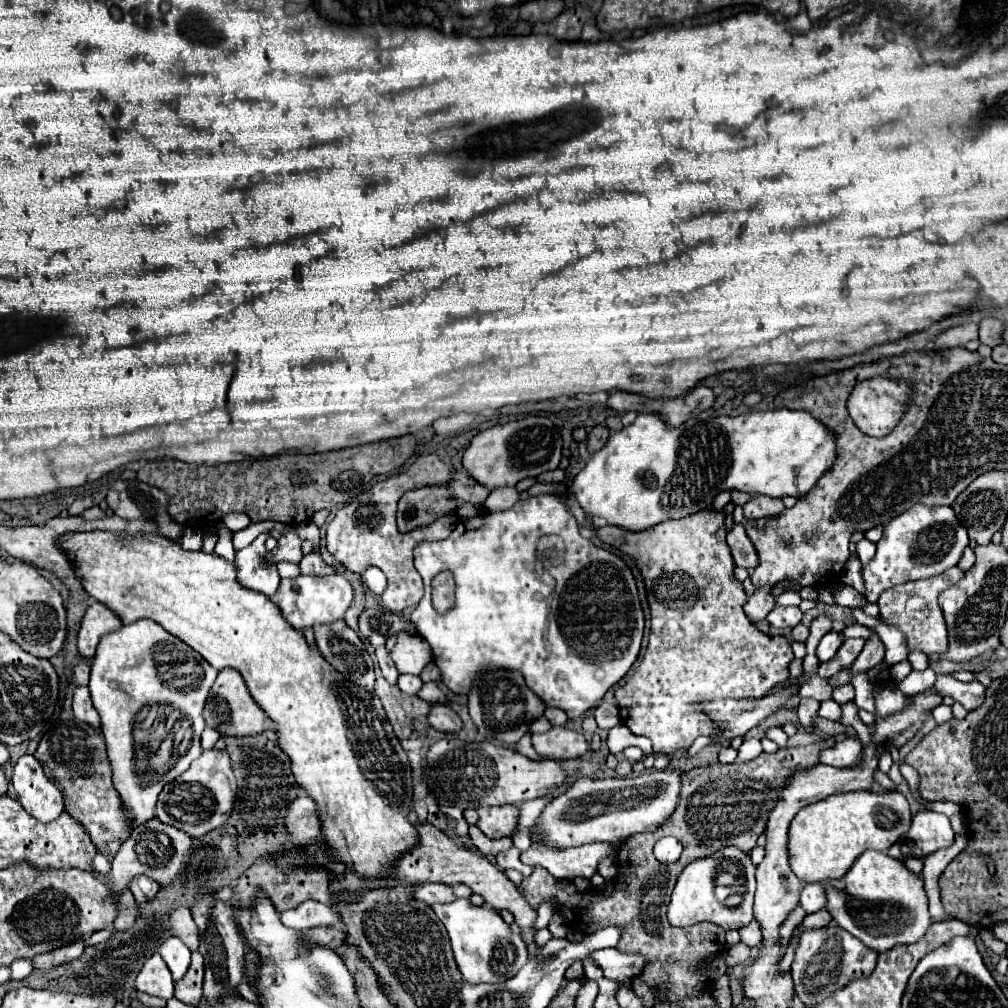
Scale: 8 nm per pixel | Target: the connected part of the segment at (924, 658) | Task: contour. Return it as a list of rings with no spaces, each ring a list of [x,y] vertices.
[[[921,651],[911,652],[908,660],[911,662],[913,670],[922,671],[929,666],[928,656]]]

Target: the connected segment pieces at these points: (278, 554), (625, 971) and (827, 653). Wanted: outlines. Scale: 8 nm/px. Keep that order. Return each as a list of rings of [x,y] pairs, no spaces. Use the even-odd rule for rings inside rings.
[[[287,526],[287,532],[281,534],[279,538],[279,544],[277,544],[277,550],[269,552],[267,558],[271,562],[281,562],[281,560],[289,560],[289,562],[299,562],[303,558],[303,550],[301,550],[301,544],[303,540],[299,538],[297,530],[293,526]]]
[[[605,948],[591,954],[591,958],[603,970],[603,976],[621,984],[631,980],[645,968],[645,958],[639,954],[623,954],[617,948]]]
[[[829,632],[829,634],[825,634],[825,636],[821,638],[819,646],[817,646],[817,658],[819,658],[821,662],[831,660],[831,658],[837,654],[841,642],[845,642],[845,638],[843,638],[839,632]]]

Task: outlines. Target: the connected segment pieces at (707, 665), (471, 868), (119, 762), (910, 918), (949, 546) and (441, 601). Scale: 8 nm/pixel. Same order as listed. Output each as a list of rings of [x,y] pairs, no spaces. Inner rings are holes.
[[[703,510],[699,514],[693,514],[691,518],[681,518],[681,520],[667,520],[667,522],[659,522],[659,526],[653,526],[651,530],[643,530],[643,532],[629,532],[617,526],[603,526],[597,530],[597,538],[603,544],[609,544],[613,548],[619,548],[623,554],[631,556],[643,576],[645,588],[647,588],[647,602],[649,602],[649,610],[651,610],[651,634],[649,634],[649,644],[645,650],[643,660],[639,662],[637,670],[633,670],[631,676],[627,676],[627,680],[623,682],[623,686],[619,686],[615,690],[615,698],[619,702],[619,714],[621,714],[621,722],[637,736],[645,736],[651,740],[653,750],[657,754],[667,754],[667,756],[675,756],[675,752],[685,752],[697,736],[709,736],[713,734],[713,722],[707,720],[705,714],[697,712],[697,700],[705,700],[705,698],[727,698],[727,696],[735,696],[735,698],[759,698],[765,696],[771,688],[775,686],[783,686],[789,682],[789,664],[793,660],[793,650],[791,650],[791,642],[785,636],[767,636],[763,634],[745,614],[743,606],[747,602],[747,594],[743,590],[743,584],[739,580],[735,580],[733,576],[733,556],[729,552],[729,546],[725,542],[727,536],[727,528],[725,528],[725,516],[723,512],[713,512],[713,510]]]
[[[421,824],[417,828],[419,832],[419,844],[415,848],[411,848],[397,864],[395,864],[395,872],[393,878],[401,880],[401,882],[415,882],[415,884],[423,884],[423,882],[443,882],[447,886],[455,886],[455,884],[465,884],[469,886],[475,894],[483,896],[487,906],[491,908],[499,908],[499,910],[509,910],[515,916],[515,924],[519,924],[523,928],[523,940],[529,948],[529,954],[537,952],[539,948],[533,944],[533,934],[535,930],[531,928],[531,922],[537,918],[537,912],[529,906],[529,902],[519,894],[517,886],[495,866],[491,864],[483,854],[463,848],[459,844],[455,844],[453,838],[449,838],[445,832],[441,832],[439,828],[431,826],[431,824]]]
[[[137,620],[101,638],[91,666],[89,690],[93,706],[101,716],[101,730],[107,744],[107,758],[113,770],[113,786],[121,796],[121,804],[131,820],[131,828],[141,826],[141,822],[155,818],[155,804],[163,786],[179,778],[189,768],[189,764],[201,756],[199,736],[205,728],[203,706],[215,678],[217,670],[207,660],[203,660],[201,654],[191,650],[185,642],[169,634],[153,620]],[[195,678],[203,678],[203,688],[185,690],[183,686],[193,684]],[[143,706],[145,714],[139,714]]]
[[[863,852],[853,868],[841,880],[829,880],[825,890],[833,920],[875,952],[887,952],[893,946],[917,942],[933,924],[923,876],[913,874],[901,860],[883,852]]]
[[[911,506],[903,514],[895,516],[883,530],[883,538],[877,542],[877,554],[867,566],[863,566],[863,584],[867,602],[877,602],[881,592],[919,578],[937,576],[959,564],[963,550],[969,546],[967,530],[955,518],[953,508],[947,506]]]
[[[441,572],[433,580],[433,608],[439,614],[449,612],[455,606],[455,578],[451,572]]]

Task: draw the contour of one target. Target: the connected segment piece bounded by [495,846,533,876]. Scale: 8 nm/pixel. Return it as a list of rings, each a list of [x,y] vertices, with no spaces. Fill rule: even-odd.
[[[511,846],[507,852],[499,852],[499,854],[495,856],[495,860],[497,860],[497,864],[499,864],[503,870],[515,868],[515,870],[519,870],[523,876],[529,876],[529,874],[533,872],[533,868],[523,866],[523,862],[519,860],[519,854],[521,854],[521,852],[519,852],[515,846]]]

